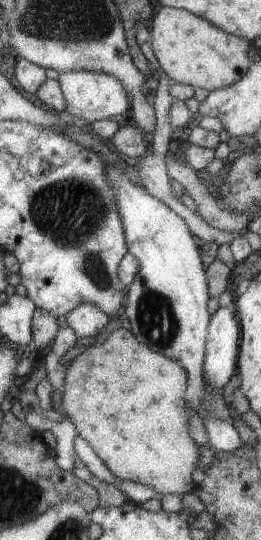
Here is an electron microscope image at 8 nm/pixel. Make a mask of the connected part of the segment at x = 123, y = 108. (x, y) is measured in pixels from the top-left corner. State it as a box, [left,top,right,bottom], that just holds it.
[58,70,129,127]

